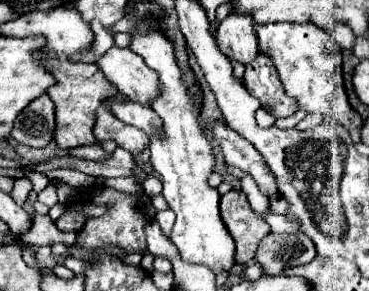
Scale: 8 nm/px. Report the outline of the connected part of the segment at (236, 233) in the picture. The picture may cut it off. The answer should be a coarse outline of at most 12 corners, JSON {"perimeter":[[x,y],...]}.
{"perimeter":[[245,192],[223,194],[219,210],[235,240],[235,260],[247,264],[271,232]]}

